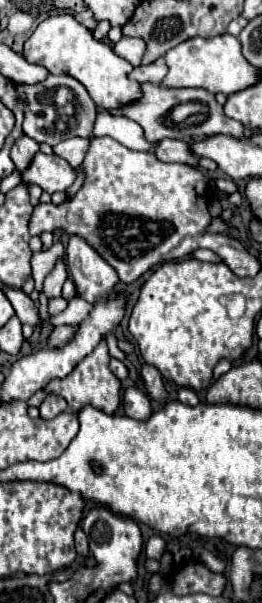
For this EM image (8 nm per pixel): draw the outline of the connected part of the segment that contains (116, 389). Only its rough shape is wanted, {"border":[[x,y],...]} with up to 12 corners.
{"border":[[100,342],[72,374],[52,380],[48,394],[76,412],[86,404],[114,414],[122,384]]}

